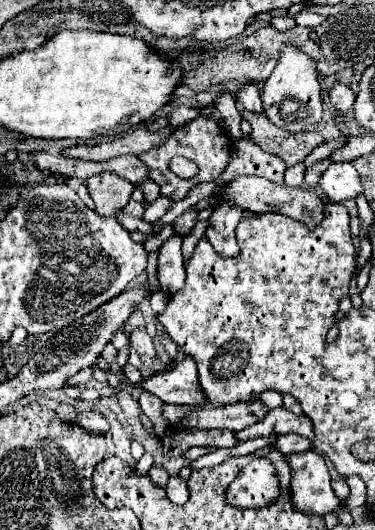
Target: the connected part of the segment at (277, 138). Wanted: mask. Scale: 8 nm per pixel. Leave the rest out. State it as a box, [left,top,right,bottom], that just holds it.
[240,109,324,167]

